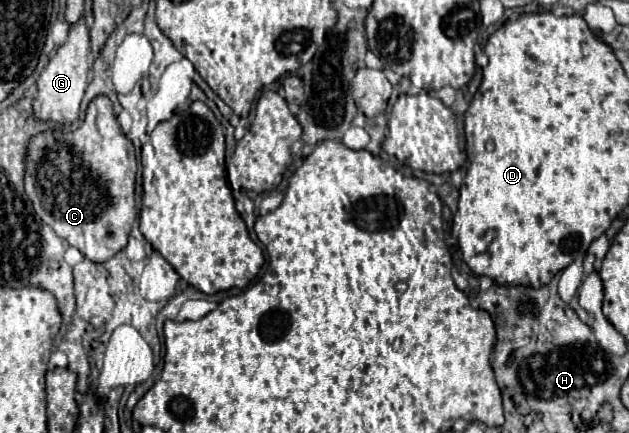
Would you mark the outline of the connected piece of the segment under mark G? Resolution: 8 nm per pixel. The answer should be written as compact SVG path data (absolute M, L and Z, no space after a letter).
M87 18L77 20L69 26L67 40L57 48L51 62L43 68L37 86L39 96L33 102L35 116L39 120L55 120L61 124L71 124L79 116L79 104L87 88L87 74L91 68L91 46L89 46L89 24Z

